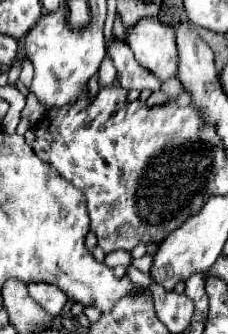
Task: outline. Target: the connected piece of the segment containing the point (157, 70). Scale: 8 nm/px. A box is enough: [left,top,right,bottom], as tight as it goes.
[126,17,178,81]

